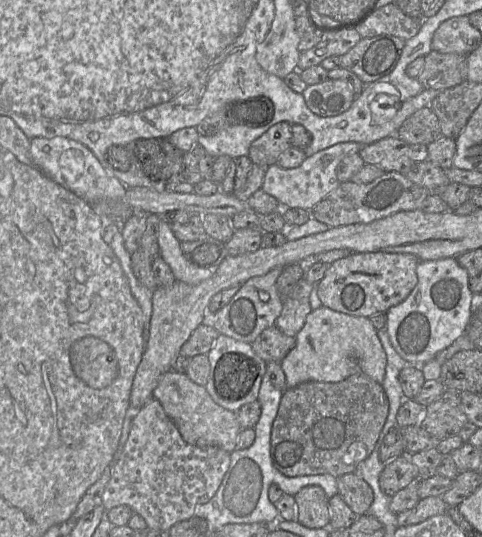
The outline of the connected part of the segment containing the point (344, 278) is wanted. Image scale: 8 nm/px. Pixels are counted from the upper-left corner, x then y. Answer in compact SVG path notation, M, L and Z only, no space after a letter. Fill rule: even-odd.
M386 252L350 253L329 264L322 280L317 284L318 298L321 304L333 311L343 314L370 318L387 311L404 301L418 282L416 268L419 259L412 254Z

